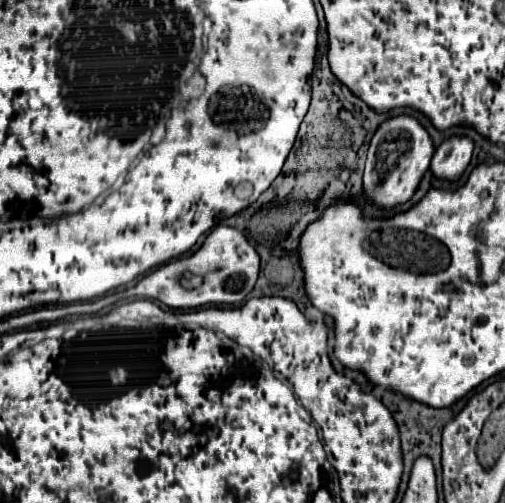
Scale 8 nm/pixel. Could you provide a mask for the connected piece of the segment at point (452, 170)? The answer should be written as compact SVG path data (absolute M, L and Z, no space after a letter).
M452 135L440 143L432 157L432 173L440 179L458 179L470 163L474 141L466 135Z

